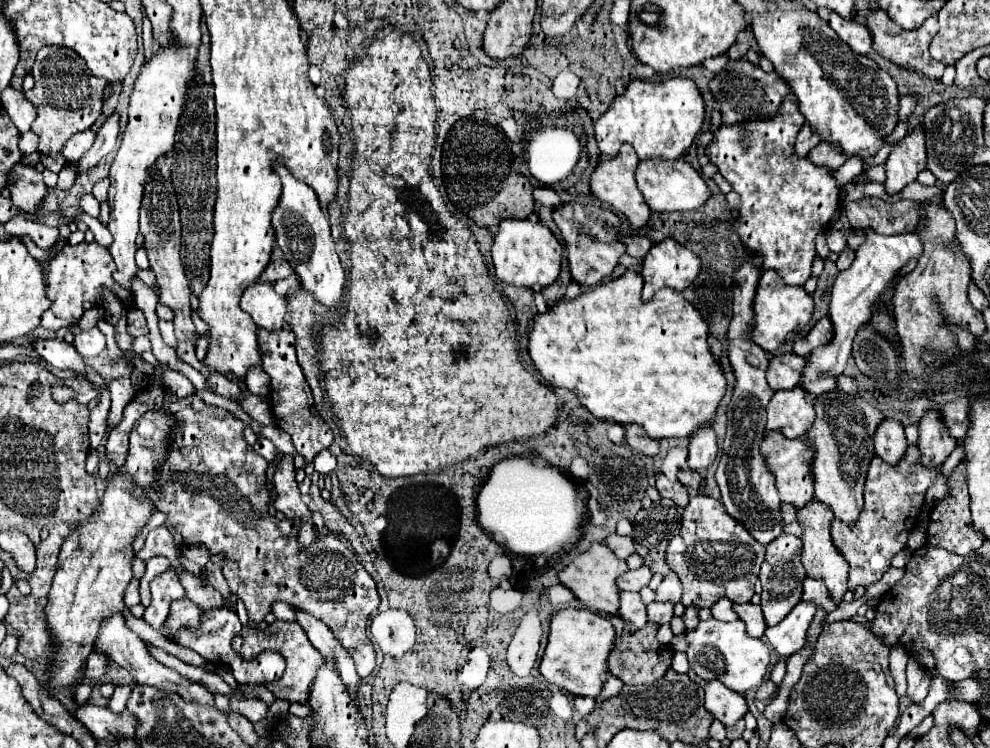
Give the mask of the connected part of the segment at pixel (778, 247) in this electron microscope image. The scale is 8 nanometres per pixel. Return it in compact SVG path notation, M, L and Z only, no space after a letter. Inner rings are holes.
M786 94L786 100L780 104L776 118L720 126L714 132L712 142L706 146L706 156L710 158L710 162L716 164L718 172L740 196L740 206L732 222L732 230L740 236L740 242L744 244L748 256L760 256L764 260L762 270L776 270L784 284L796 286L802 286L810 278L812 262L816 258L816 236L828 230L840 204L840 184L832 178L834 170L812 166L812 162L808 162L808 156L798 158L794 152L794 142L802 124L804 116L796 106L796 96Z

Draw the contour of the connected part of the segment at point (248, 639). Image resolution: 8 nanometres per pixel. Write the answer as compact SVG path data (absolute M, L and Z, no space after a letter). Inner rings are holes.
M274 620L272 624L268 624L264 630L252 630L248 626L244 626L242 630L244 636L244 644L242 644L242 658L256 658L256 654L264 652L264 650L272 650L282 654L284 662L286 662L286 670L280 678L280 682L264 682L264 686L276 696L276 698L284 698L288 702L300 702L306 704L308 700L308 692L310 692L310 684L316 676L318 666L324 664L322 654L310 644L310 640L306 638L304 630L300 630L298 622L286 622L286 620Z

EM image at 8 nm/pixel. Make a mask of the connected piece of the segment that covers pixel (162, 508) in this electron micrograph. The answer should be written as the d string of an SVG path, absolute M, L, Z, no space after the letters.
M148 382L126 406L124 420L108 436L108 460L118 468L124 466L130 430L146 410L162 410L174 418L176 424L168 438L168 458L156 472L156 482L162 486L164 494L158 498L154 490L148 488L156 510L166 514L164 526L170 530L174 544L204 544L212 556L224 554L224 577L230 589L244 602L252 622L262 622L270 612L270 604L276 600L298 606L332 630L334 638L350 652L356 672L362 678L372 674L376 654L366 636L366 622L378 608L380 596L372 576L362 568L360 558L334 534L318 536L316 544L300 550L296 542L300 524L290 520L278 524L268 512L270 494L264 466L250 466L262 468L262 472L226 478L226 458L262 458L246 444L242 420L224 408L202 402L198 396L178 398L164 388L160 396L150 396L152 390L156 390L156 386Z

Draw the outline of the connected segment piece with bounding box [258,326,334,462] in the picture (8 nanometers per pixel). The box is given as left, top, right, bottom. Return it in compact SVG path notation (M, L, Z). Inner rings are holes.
M286 328L280 330L260 330L258 332L258 346L262 354L262 364L266 374L270 376L270 406L274 414L274 424L290 434L292 444L300 456L304 456L306 462L312 462L314 456L328 448L334 440L334 434L328 424L318 416L312 400L310 386L302 374L302 368L298 366L296 360L296 350L294 350L294 332Z

